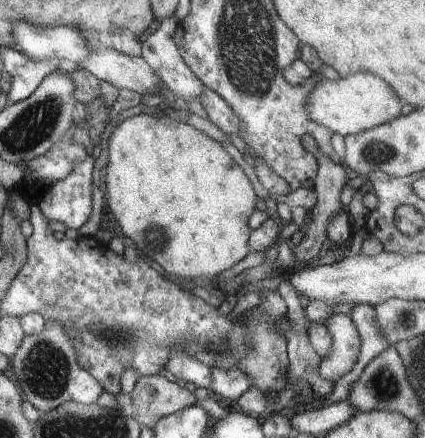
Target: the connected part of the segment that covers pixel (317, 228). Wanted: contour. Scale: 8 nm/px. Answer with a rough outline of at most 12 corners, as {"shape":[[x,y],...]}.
{"shape":[[312,136],[305,148],[320,169],[304,237],[293,246],[296,262],[307,263],[326,241],[331,219],[343,211],[346,171]]}

